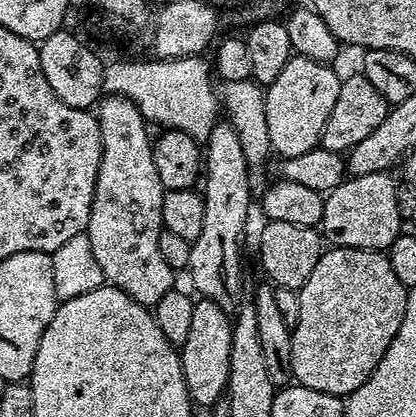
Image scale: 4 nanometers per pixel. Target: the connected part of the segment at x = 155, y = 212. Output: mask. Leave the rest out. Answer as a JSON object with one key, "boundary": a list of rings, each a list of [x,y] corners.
{"boundary":[[[120,94],[104,97],[97,106],[97,117],[101,128],[101,164],[97,168],[97,184],[93,192],[93,208],[89,212],[86,228],[87,239],[93,248],[93,256],[99,254],[133,254],[133,242],[143,244],[149,240],[151,248],[157,244],[159,233],[164,230],[161,204],[165,193],[161,176],[157,176],[157,164],[153,164],[152,135],[147,135],[149,123],[141,116],[137,107]]]}

